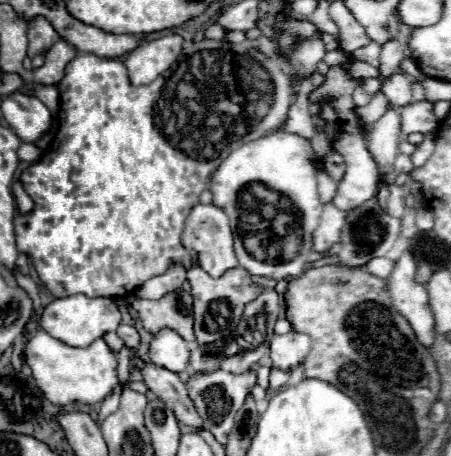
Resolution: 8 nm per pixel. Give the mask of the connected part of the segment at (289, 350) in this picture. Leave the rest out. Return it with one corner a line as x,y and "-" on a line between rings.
288,332
282,336
274,336
270,344
272,366
282,372
294,370
306,360
310,346
312,346
312,340
300,332

